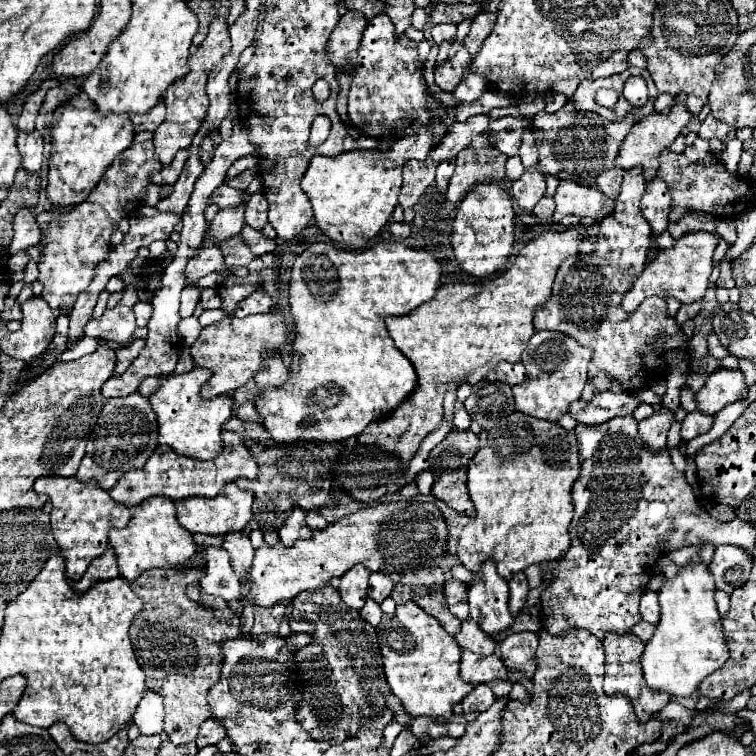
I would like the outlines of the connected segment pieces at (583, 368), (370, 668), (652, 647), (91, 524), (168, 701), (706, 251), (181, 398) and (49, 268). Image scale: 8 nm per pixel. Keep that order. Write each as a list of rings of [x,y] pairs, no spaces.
[[[537,331],[521,355],[521,361],[527,369],[527,379],[513,387],[517,409],[531,417],[559,421],[569,411],[571,401],[581,397],[591,355],[593,351],[589,347],[583,347],[569,335],[559,331]]]
[[[331,585],[317,589],[315,593],[301,593],[291,601],[293,617],[305,619],[315,625],[311,643],[293,653],[295,673],[301,679],[299,687],[303,699],[297,707],[297,723],[317,741],[337,745],[357,731],[371,719],[379,719],[387,707],[391,689],[385,681],[381,651],[375,627],[363,621],[359,611],[343,605],[339,591]]]
[[[697,557],[695,565],[679,569],[677,577],[659,589],[661,619],[641,655],[643,675],[651,691],[667,693],[671,697],[693,697],[699,683],[727,663],[729,649],[713,591],[715,581],[707,565]]]
[[[39,477],[33,489],[37,493],[49,495],[53,503],[51,531],[61,549],[61,555],[65,557],[65,575],[71,581],[79,581],[89,563],[103,555],[109,547],[109,531],[125,527],[131,519],[131,511],[125,505],[113,501],[107,489],[99,489],[97,481],[81,483],[75,477]]]
[[[205,567],[153,569],[141,573],[131,585],[131,589],[137,591],[137,597],[143,601],[143,611],[133,621],[129,635],[137,661],[147,675],[147,689],[163,695],[165,733],[173,745],[195,741],[201,723],[211,717],[207,693],[221,677],[221,641],[241,635],[241,619],[231,611],[229,605],[223,605],[227,603],[225,599],[215,599],[215,609],[189,599],[189,581],[191,585],[199,585],[205,571]]]
[[[689,233],[681,239],[675,241],[675,245],[671,249],[663,249],[657,253],[657,257],[645,265],[643,273],[639,275],[639,279],[633,283],[631,291],[627,291],[627,295],[623,297],[623,309],[625,311],[635,311],[643,299],[651,297],[651,295],[659,295],[659,297],[675,297],[681,303],[695,303],[701,301],[705,297],[707,285],[709,285],[709,275],[713,269],[713,251],[717,247],[717,235],[711,233]]]
[[[191,369],[183,375],[169,375],[157,393],[153,393],[151,407],[157,413],[159,423],[159,443],[169,445],[181,455],[209,461],[223,453],[223,441],[221,441],[221,427],[225,421],[233,417],[233,405],[235,399],[231,395],[217,395],[211,399],[201,397],[201,387],[211,377],[209,369]]]
[[[153,141],[133,143],[119,155],[117,161],[107,167],[105,175],[83,203],[65,207],[53,205],[49,211],[43,211],[35,217],[43,237],[39,243],[43,255],[39,261],[37,281],[43,285],[41,295],[51,309],[61,311],[71,307],[75,297],[87,289],[99,261],[103,261],[111,249],[109,237],[117,231],[121,219],[129,217],[137,207],[143,205],[143,197],[151,185],[151,175],[161,169],[163,165],[153,157]]]

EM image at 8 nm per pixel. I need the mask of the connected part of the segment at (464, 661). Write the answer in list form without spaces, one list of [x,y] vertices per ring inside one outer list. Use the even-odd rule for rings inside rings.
[[[463,651],[461,655],[461,677],[473,685],[489,683],[493,679],[505,679],[507,669],[499,655],[475,655],[471,651]]]

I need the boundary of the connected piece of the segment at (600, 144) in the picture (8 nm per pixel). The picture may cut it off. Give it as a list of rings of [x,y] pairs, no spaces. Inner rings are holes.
[[[539,111],[531,119],[531,131],[537,141],[539,149],[539,163],[543,165],[545,173],[551,173],[559,179],[571,179],[575,183],[595,187],[601,193],[605,193],[609,199],[615,199],[619,195],[623,169],[615,167],[615,157],[619,151],[619,145],[623,141],[623,133],[619,133],[617,123],[601,121],[601,123],[575,123],[571,117],[571,111],[557,111],[557,113],[545,113]]]

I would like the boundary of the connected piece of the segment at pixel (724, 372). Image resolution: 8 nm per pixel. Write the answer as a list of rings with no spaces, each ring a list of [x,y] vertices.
[[[717,369],[709,375],[703,389],[697,393],[699,411],[715,415],[725,405],[741,399],[747,393],[745,375],[741,369]]]

